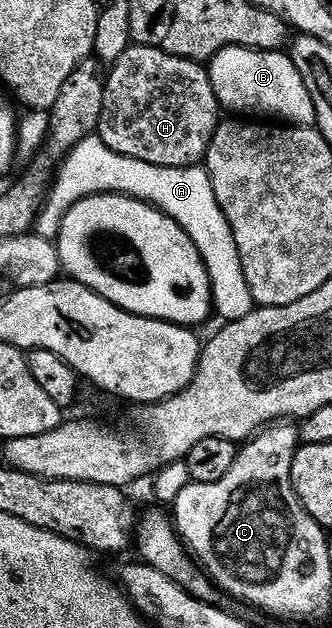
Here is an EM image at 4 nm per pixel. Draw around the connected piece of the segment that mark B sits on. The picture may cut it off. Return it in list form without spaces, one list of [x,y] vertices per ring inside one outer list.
[[[225,46],[222,50],[216,50],[212,58],[208,59],[207,69],[209,71],[209,79],[211,80],[211,88],[216,92],[218,107],[229,109],[229,112],[237,112],[233,110],[250,110],[253,116],[269,116],[265,114],[278,114],[280,121],[285,124],[294,126],[311,126],[316,123],[315,104],[311,104],[311,92],[307,92],[307,88],[303,84],[303,76],[299,76],[299,72],[294,67],[288,53],[282,52],[280,49],[275,50],[256,50],[254,46]]]

